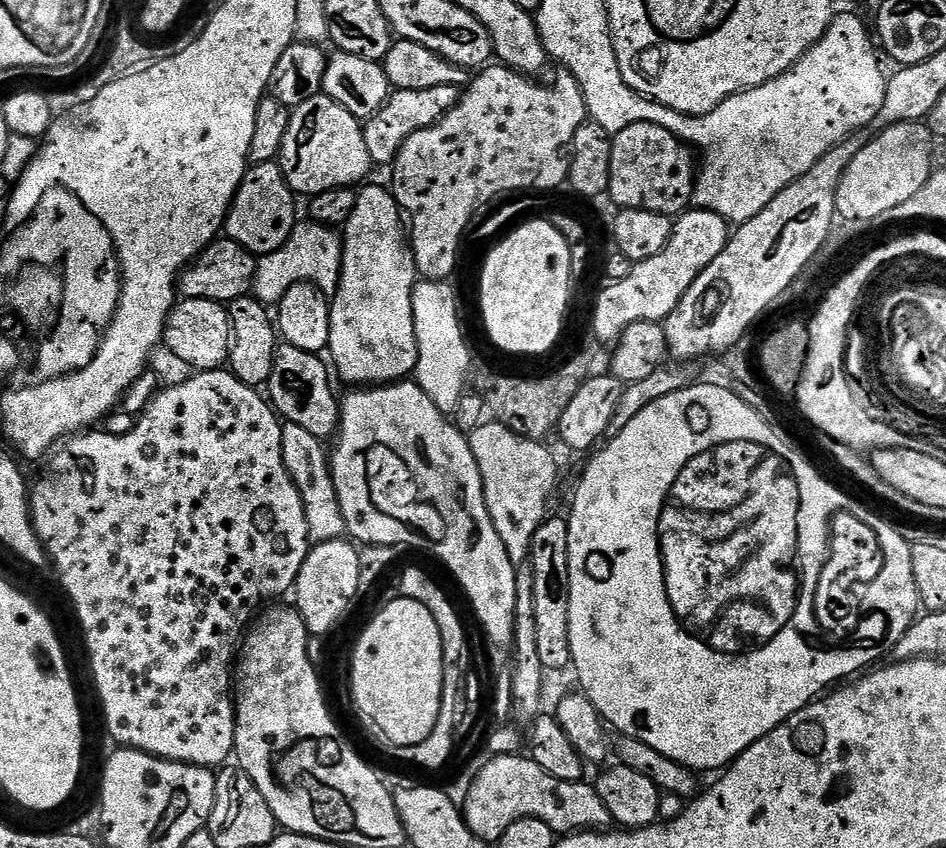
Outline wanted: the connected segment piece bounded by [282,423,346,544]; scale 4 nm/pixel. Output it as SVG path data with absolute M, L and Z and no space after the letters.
M284 424L282 434L282 450L284 451L284 465L298 490L302 494L302 502L306 510L309 541L325 544L328 540L339 540L345 535L344 515L342 506L338 502L338 494L334 490L330 456L322 445L321 437L302 430L302 426Z

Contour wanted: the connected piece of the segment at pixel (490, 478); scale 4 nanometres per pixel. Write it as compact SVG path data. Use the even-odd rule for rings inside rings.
M491 423L479 424L468 436L468 445L482 474L486 510L490 510L494 530L502 538L510 562L519 566L529 563L534 534L549 515L548 503L556 488L556 460L547 443L527 440L502 423Z

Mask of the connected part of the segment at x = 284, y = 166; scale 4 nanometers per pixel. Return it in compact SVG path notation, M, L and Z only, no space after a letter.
M323 94L292 109L290 130L286 130L278 163L289 188L304 198L317 196L326 190L359 185L365 179L363 176L374 168L370 150L366 150L363 123L350 114L346 106Z

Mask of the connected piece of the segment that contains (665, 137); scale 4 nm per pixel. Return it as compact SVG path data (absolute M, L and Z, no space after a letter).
M635 124L612 136L607 195L617 209L650 210L675 218L692 204L697 175L693 149L662 126Z

